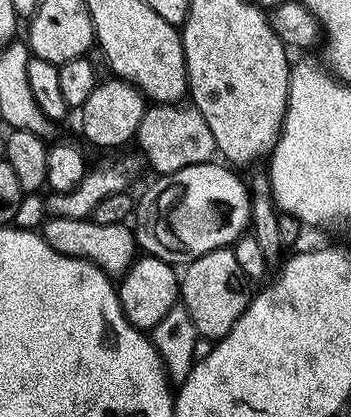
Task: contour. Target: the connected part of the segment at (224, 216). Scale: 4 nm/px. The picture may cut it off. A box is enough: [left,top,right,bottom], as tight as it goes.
[134,162,252,265]

